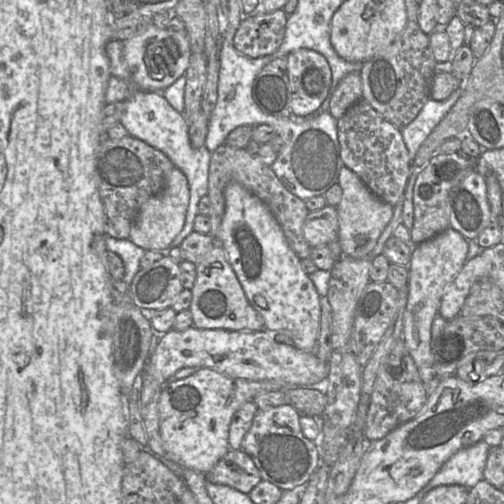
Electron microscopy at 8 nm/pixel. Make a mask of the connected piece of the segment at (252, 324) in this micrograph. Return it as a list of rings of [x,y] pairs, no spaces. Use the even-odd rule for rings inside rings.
[[[220,244],[214,245],[195,265],[196,279],[191,289],[192,300],[189,307],[193,316],[193,326],[199,329],[224,329],[230,331],[242,329],[259,331],[264,329],[262,316],[248,301]]]

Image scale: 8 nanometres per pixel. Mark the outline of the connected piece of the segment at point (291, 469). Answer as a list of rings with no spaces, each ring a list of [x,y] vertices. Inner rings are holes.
[[[289,404],[258,410],[242,441],[241,449],[252,458],[262,479],[275,484],[281,490],[291,490],[306,484],[320,465],[318,448],[304,436],[300,415]]]

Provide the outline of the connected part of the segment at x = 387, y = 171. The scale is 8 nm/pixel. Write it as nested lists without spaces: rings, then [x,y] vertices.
[[[363,99],[351,106],[337,122],[340,156],[344,165],[356,173],[376,197],[395,207],[404,198],[411,171],[411,159],[402,129],[387,121]]]

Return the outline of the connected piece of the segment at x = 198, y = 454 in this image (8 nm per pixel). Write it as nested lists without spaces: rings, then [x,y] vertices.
[[[200,368],[192,375],[182,379],[172,379],[163,386],[159,401],[160,431],[165,448],[171,460],[183,468],[208,473],[230,450],[229,426],[234,413],[247,401],[269,391],[286,391],[298,387],[282,380],[246,380],[231,378],[211,368]]]

